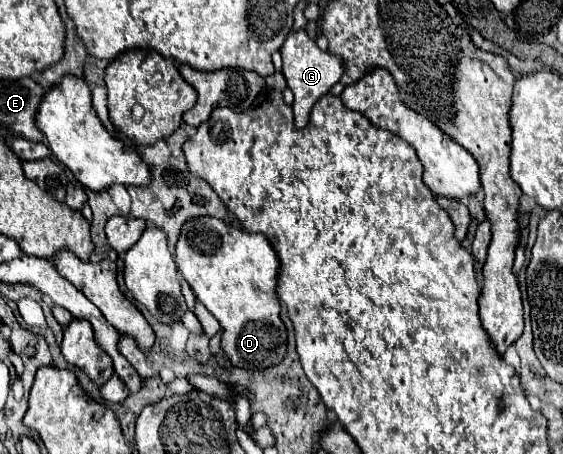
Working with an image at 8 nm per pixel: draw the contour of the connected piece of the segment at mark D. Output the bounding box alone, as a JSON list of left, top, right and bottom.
[175,217,287,369]

